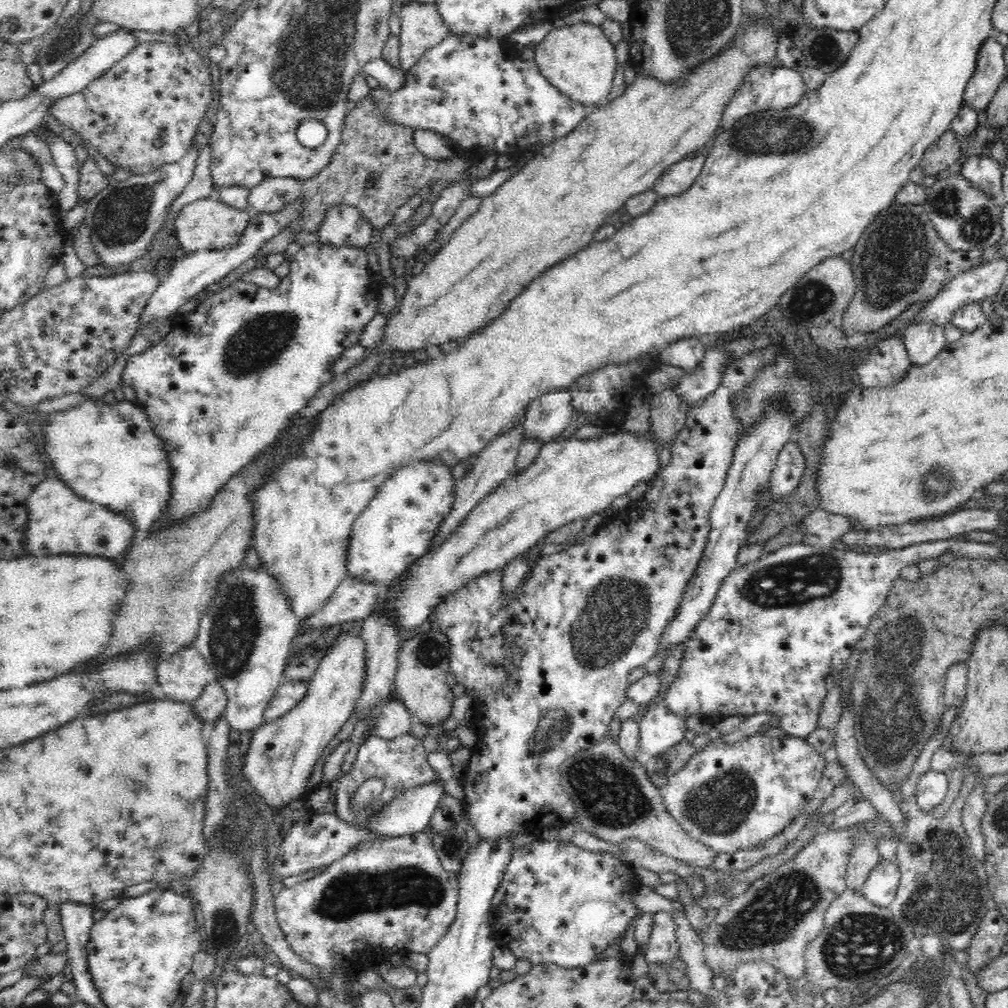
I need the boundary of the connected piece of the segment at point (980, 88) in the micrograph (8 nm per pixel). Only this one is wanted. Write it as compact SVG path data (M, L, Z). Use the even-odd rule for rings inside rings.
M993 30L984 40L978 52L977 65L970 77L963 101L970 105L977 113L986 110L992 97L1003 84L1006 77L1005 47L995 38L997 32Z

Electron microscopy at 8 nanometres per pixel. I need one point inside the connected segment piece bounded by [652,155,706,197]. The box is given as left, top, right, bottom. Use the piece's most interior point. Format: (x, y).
(679, 177)

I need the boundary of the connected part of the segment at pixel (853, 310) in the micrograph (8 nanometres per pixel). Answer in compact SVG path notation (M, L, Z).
M896 202L890 205L890 208L883 210L881 213L877 213L877 217L865 228L862 233L862 238L854 245L854 254L852 255L849 263L851 264L852 270L854 271L854 279L856 279L856 292L848 309L843 314L842 320L842 330L844 334L851 336L852 332L874 332L882 330L882 328L888 326L894 318L898 318L902 312L906 311L906 308L912 306L912 304L919 304L921 302L930 301L932 298L936 297L942 289L944 289L954 276L970 270L970 268L977 266L981 262L981 255L983 250L974 249L971 252L965 250L952 250L944 239L936 232L934 225L931 223L928 213L925 211L923 205L919 204L907 204L898 205Z

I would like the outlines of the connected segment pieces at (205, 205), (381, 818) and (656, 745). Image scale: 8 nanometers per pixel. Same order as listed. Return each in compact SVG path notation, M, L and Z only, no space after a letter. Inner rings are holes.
M212 196L195 200L182 207L175 220L175 236L188 253L204 249L223 249L231 247L241 239L250 222L250 210L238 210Z
M444 781L428 782L428 784L406 790L378 815L372 817L364 828L378 836L392 837L428 830L437 805L445 796L444 783Z
M665 701L648 707L639 720L642 756L655 760L684 739L687 730L685 719L670 711Z

